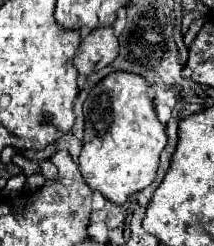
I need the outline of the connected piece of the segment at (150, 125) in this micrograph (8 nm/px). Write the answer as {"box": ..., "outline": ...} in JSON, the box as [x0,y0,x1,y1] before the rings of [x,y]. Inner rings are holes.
{"box":[80,70,166,204],"outline":[[[118,70],[102,78],[84,102],[86,126],[80,172],[92,190],[98,190],[116,204],[154,182],[160,152],[166,146],[164,124],[158,120],[148,92],[146,78]]]}

